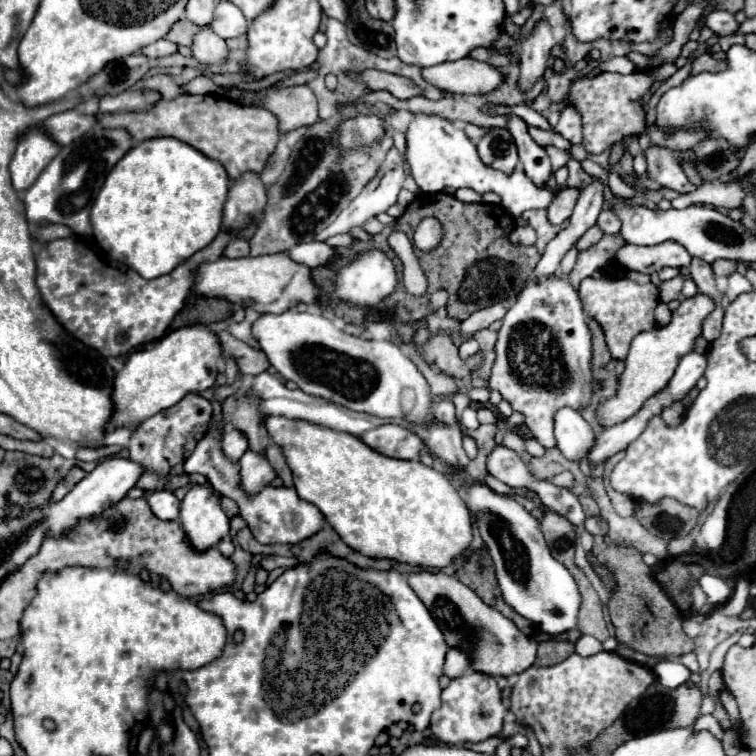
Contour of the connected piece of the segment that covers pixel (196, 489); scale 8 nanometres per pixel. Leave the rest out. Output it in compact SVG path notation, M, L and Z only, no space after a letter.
M210 482L194 484L182 500L180 522L190 538L192 546L206 550L206 546L216 546L230 532L230 518L220 506Z

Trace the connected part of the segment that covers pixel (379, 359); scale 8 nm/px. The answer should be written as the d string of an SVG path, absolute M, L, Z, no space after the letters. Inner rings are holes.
M294 308L282 314L262 314L252 324L252 336L258 340L260 350L268 356L270 364L282 378L298 384L300 390L312 396L326 398L348 410L368 412L382 418L406 418L414 424L426 424L430 420L430 388L426 378L414 366L414 362L392 342L362 340L338 330L326 316L298 312Z

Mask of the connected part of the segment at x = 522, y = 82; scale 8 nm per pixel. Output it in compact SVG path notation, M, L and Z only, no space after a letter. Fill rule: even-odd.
M540 20L534 32L522 40L520 62L509 69L508 77L517 82L522 90L530 90L544 76L554 46L556 40L552 28L544 20Z

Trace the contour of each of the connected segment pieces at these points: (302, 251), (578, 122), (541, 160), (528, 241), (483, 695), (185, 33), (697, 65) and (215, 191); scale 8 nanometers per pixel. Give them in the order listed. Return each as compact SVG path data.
M298 242L286 254L298 264L306 264L310 268L326 264L332 258L332 248L326 242Z
M566 106L562 110L560 122L554 126L554 132L562 134L568 142L572 144L580 144L582 142L582 118L576 106Z
M510 114L508 116L508 130L514 136L524 174L536 186L544 186L550 180L550 176L552 176L552 166L550 166L550 158L548 158L546 150L542 146L538 146L530 138L530 134L526 130L526 122L522 118Z
M516 224L514 230L508 234L508 240L516 246L534 246L536 244L536 230L532 226Z
M474 670L464 672L454 678L446 690L442 690L442 706L432 714L432 732L438 742L462 744L462 742L482 742L496 736L502 730L506 708L502 706L500 688L496 680L488 674L478 674Z
M180 18L180 20L170 28L170 32L168 32L164 38L170 40L170 42L176 42L176 44L190 46L192 36L194 36L196 32L198 32L198 26L196 26L196 24L192 24L192 22L186 20L186 18Z
M702 54L700 58L696 58L692 62L692 72L694 74L698 74L698 72L722 72L722 70L726 70L726 66L728 66L726 60L716 60L710 54Z
M144 140L130 148L106 176L90 216L94 238L112 260L126 264L142 278L170 274L218 236L228 188L224 166L186 142Z

